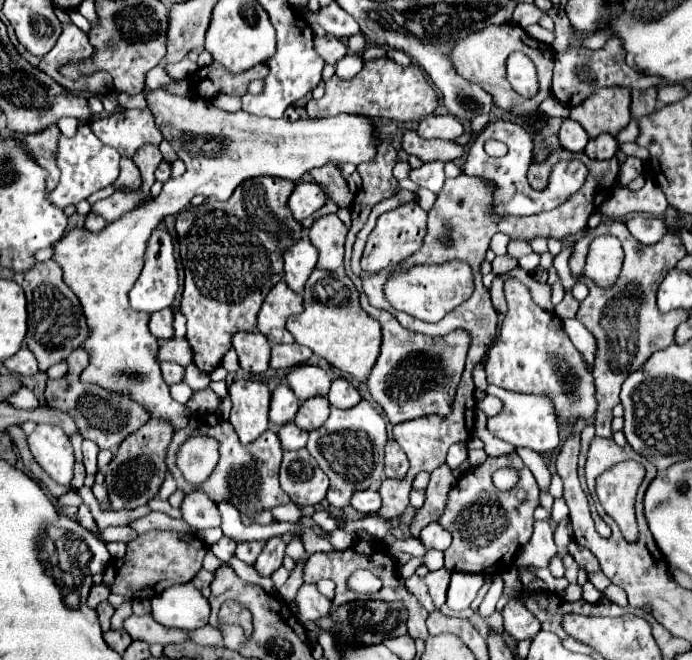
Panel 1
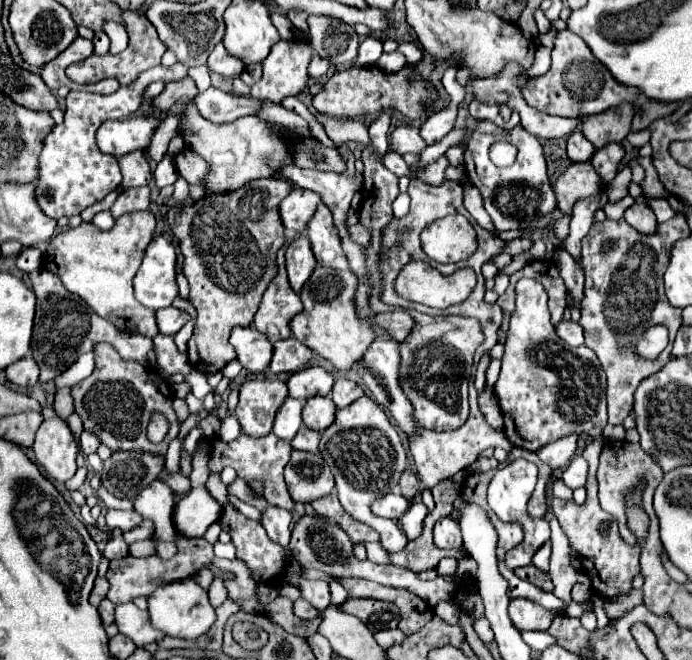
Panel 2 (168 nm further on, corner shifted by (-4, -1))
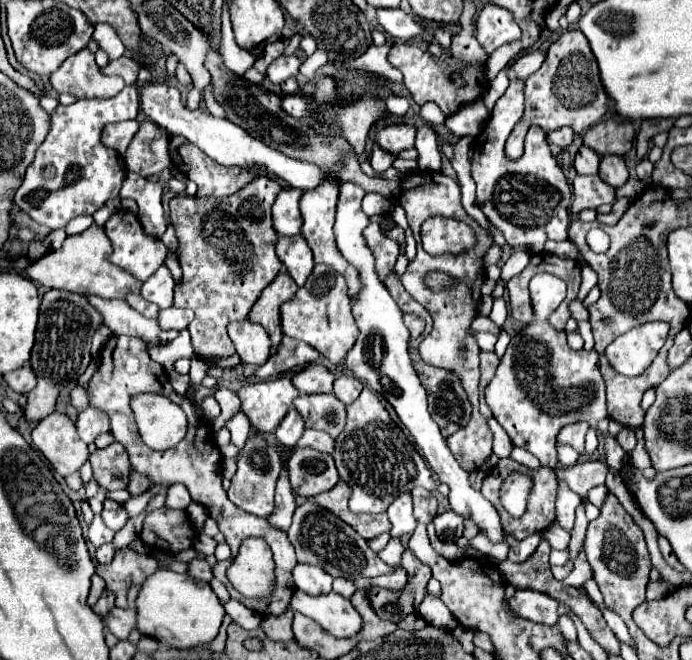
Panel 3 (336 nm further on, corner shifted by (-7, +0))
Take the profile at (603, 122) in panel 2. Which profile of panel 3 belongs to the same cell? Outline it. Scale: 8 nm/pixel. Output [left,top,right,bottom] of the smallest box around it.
[583,117,635,157]

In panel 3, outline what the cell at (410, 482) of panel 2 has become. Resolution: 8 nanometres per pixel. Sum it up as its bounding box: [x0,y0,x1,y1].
[411,487,437,525]

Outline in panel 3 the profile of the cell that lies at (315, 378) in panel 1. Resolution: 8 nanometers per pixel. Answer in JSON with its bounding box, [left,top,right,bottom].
[293,365,333,393]

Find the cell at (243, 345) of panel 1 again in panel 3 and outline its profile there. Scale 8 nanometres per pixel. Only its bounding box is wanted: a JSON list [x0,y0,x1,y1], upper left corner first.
[227,319,271,365]

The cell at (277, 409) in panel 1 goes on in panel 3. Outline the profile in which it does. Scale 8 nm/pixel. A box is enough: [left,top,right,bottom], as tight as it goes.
[275,407,305,447]

